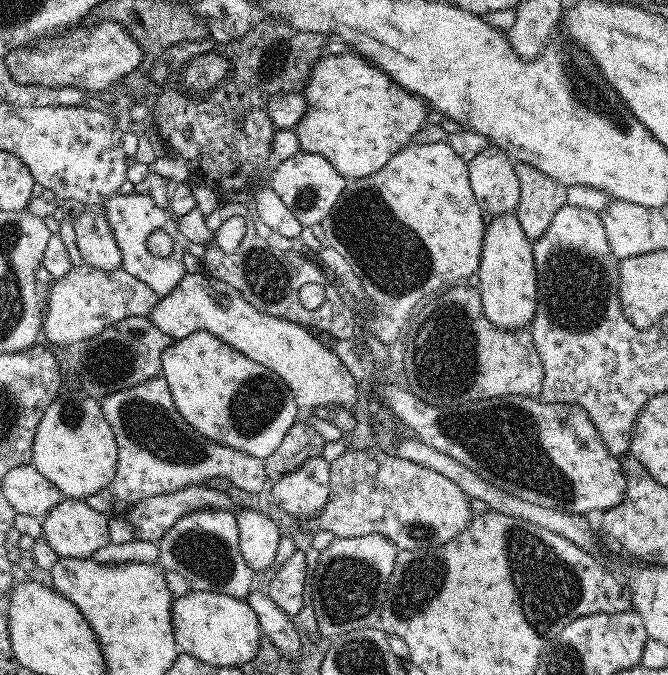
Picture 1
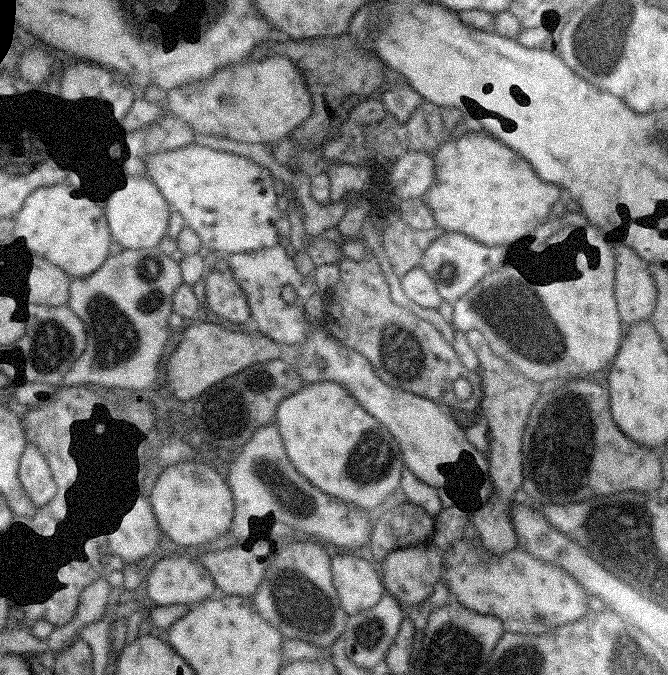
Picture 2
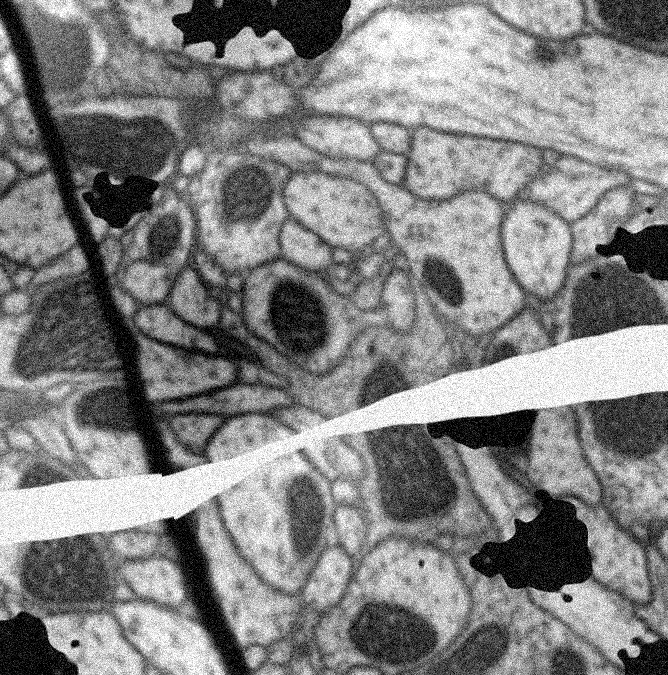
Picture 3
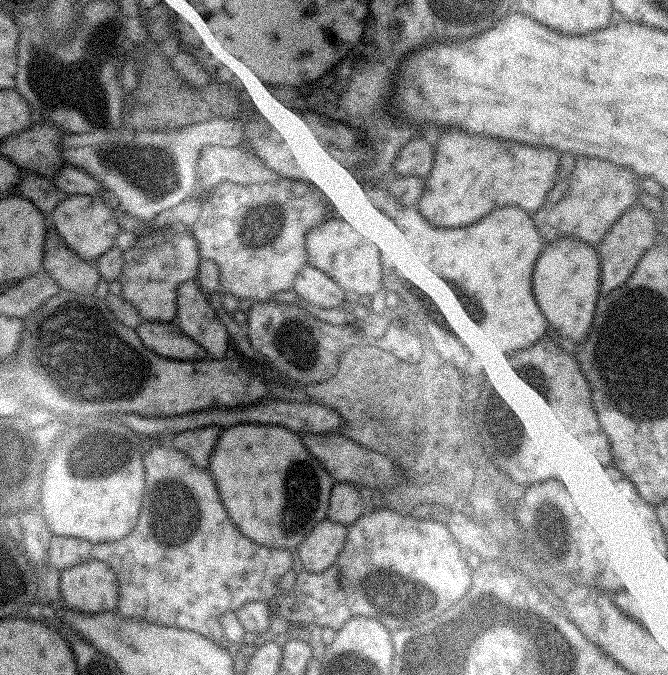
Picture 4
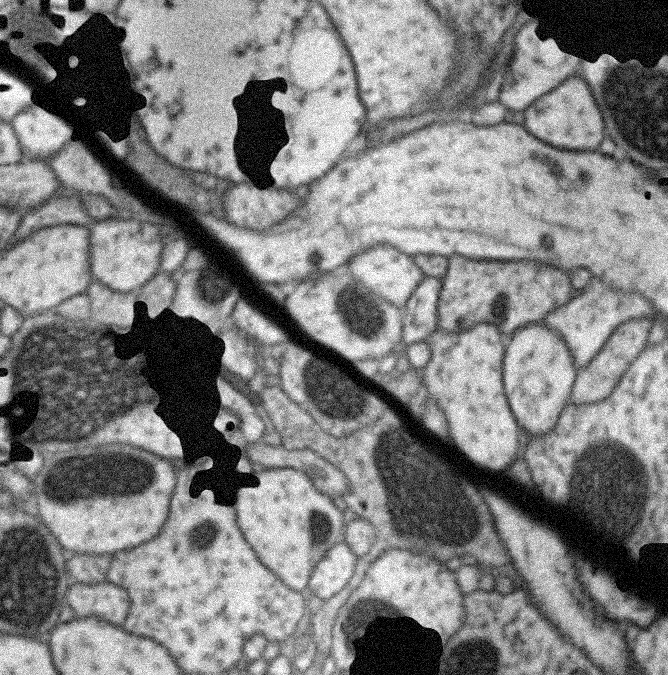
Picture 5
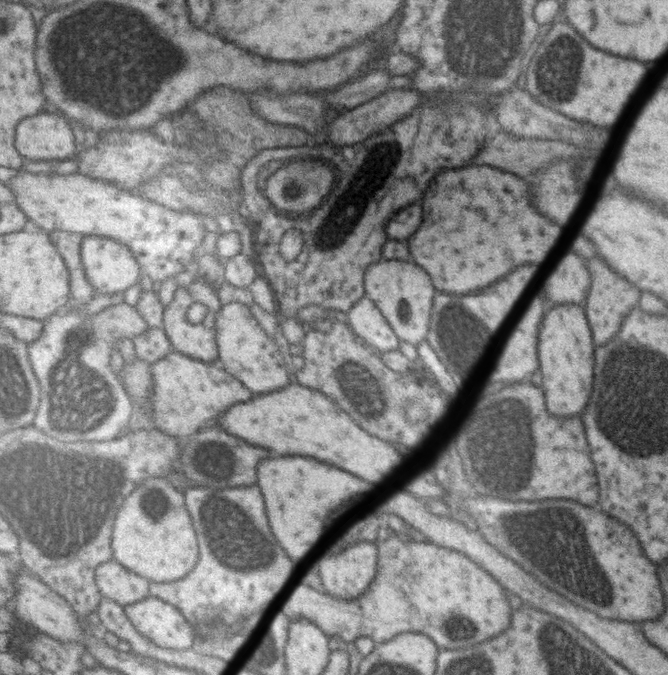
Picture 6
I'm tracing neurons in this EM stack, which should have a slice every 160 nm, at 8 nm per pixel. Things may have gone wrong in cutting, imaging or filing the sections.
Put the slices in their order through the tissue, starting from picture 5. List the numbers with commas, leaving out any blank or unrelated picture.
5, 3, 4, 6, 1, 2

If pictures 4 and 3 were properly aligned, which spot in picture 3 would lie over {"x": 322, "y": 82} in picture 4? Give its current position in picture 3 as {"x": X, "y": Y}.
{"x": 289, "y": 62}

